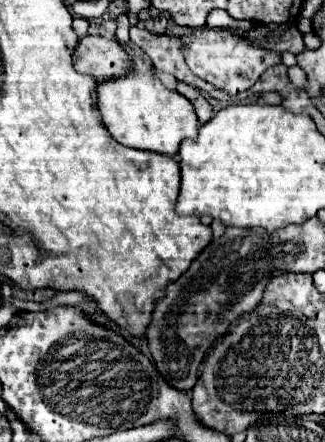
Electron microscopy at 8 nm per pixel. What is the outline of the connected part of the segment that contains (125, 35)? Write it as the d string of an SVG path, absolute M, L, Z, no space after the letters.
M119 16L117 18L117 24L119 24L119 28L117 28L117 32L115 32L115 36L117 36L117 40L119 42L129 42L129 20L127 20L127 16Z

